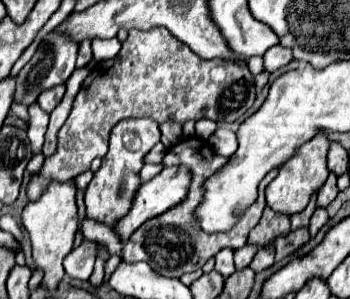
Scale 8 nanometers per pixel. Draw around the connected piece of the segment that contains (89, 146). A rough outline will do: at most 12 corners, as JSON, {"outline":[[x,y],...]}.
{"outline":[[167,28],[129,30],[85,78],[31,178],[73,180],[121,120],[235,122],[243,62],[201,60]]}

